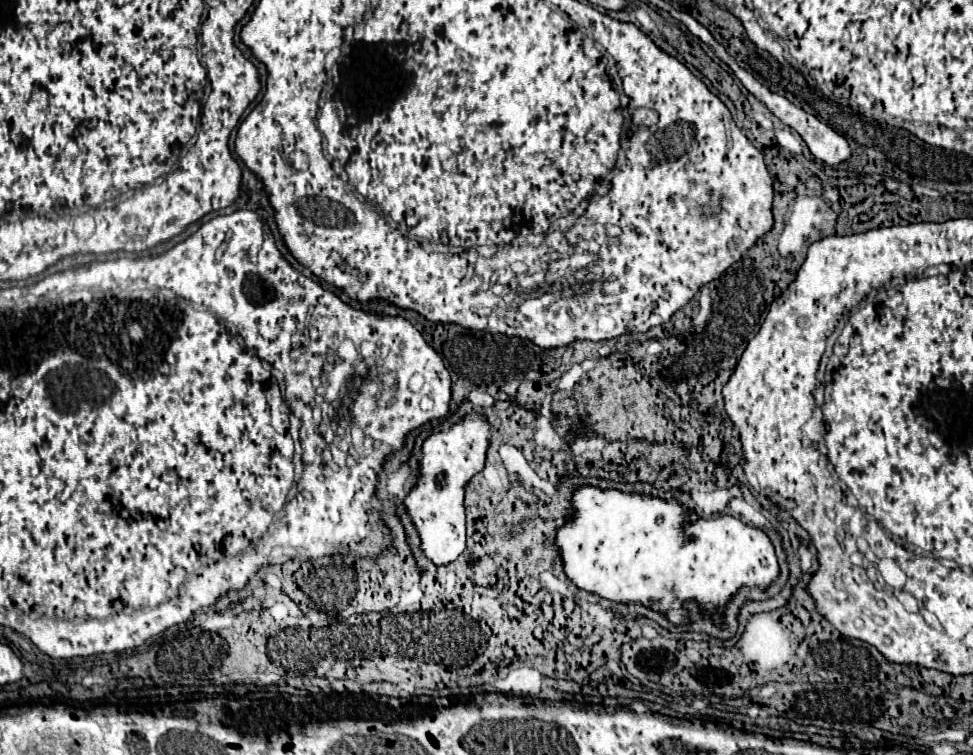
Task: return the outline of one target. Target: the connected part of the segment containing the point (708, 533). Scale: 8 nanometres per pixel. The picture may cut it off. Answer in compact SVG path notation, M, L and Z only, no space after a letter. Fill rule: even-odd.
M580 485L572 491L572 513L564 517L564 523L554 533L554 545L558 549L566 577L584 591L616 603L642 603L654 605L658 611L680 629L686 623L684 605L696 601L700 611L710 615L712 621L724 619L726 605L742 587L756 587L766 591L780 577L780 565L770 537L756 527L746 525L732 515L716 515L704 519L694 509L686 509L680 501L652 497L644 493L622 493L618 489L600 489L594 485Z

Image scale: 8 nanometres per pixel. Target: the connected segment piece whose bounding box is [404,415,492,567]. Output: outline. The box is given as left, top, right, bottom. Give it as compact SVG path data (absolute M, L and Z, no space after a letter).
M466 415L448 431L432 433L424 439L422 457L418 461L418 479L404 497L404 507L420 535L422 553L436 567L456 561L466 549L464 493L470 479L484 469L490 433L492 425L486 415Z

